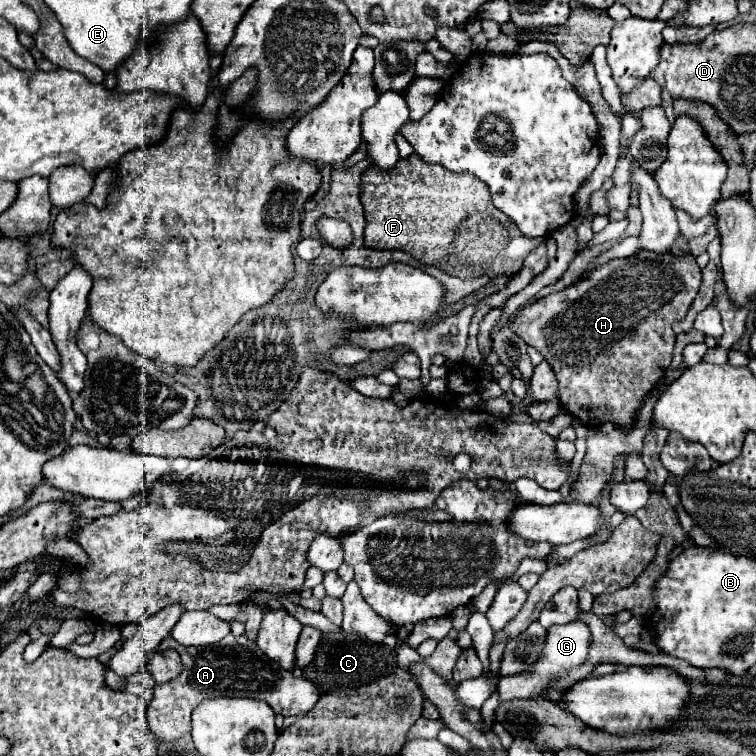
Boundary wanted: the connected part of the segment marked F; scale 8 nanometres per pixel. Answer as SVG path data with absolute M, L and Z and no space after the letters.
M410 154L408 158L400 158L396 162L396 168L380 170L374 164L362 174L360 180L360 202L366 216L366 228L364 228L364 244L368 248L376 250L404 250L412 254L416 260L424 264L432 264L440 270L444 270L450 276L460 278L472 278L472 276L484 276L490 270L498 270L500 274L516 274L524 258L542 244L542 240L526 238L508 216L504 216L490 198L488 186L472 176L470 172L452 174L446 168L440 168L438 164L426 164L416 154Z

